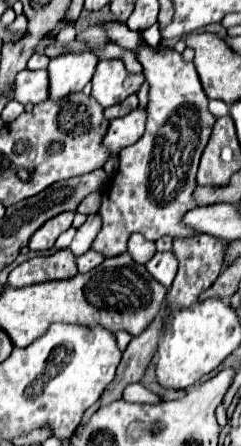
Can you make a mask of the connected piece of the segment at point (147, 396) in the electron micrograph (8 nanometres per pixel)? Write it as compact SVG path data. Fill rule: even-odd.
M140 382L128 385L123 391L122 398L130 403L159 404L163 402L158 395L146 389Z

